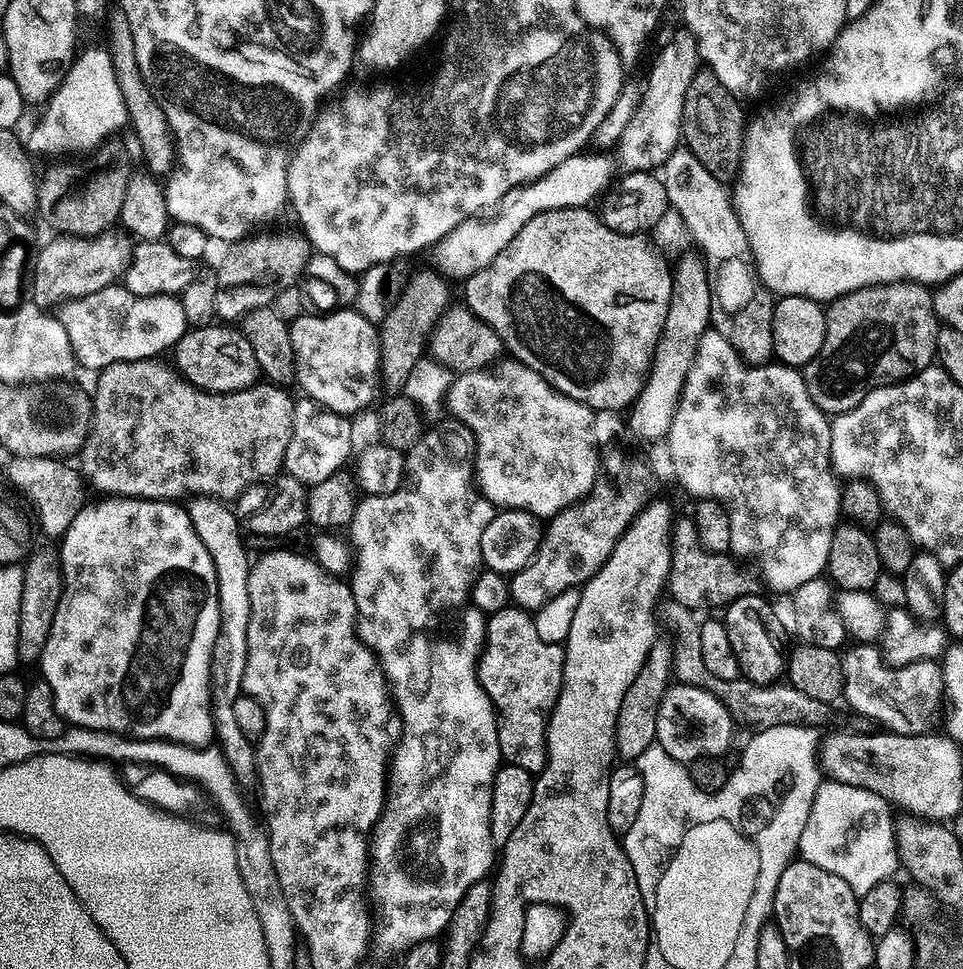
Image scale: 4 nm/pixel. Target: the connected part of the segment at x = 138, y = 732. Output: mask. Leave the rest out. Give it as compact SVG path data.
M108 496L100 498L97 504L85 503L83 508L78 510L77 517L74 518L69 528L66 529L59 541L58 551L60 553L60 569L64 575L64 589L61 592L61 601L58 602L58 608L55 611L54 622L49 628L49 637L46 638L45 648L41 650L38 659L38 666L42 675L43 683L50 686L50 690L54 694L54 706L58 710L58 714L69 725L78 728L89 728L90 730L98 730L99 732L117 732L120 736L126 736L133 740L169 740L175 744L188 744L191 748L203 748L213 739L214 729L212 727L212 675L210 674L211 658L214 654L214 644L220 633L220 598L218 596L218 578L214 562L210 556L210 550L202 544L202 538L198 538L198 534L194 530L194 526L188 517L187 507L181 506L179 503L170 500L141 500L139 496Z

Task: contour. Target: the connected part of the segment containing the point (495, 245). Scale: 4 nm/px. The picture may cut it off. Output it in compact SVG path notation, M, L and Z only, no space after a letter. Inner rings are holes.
M598 152L594 154L577 153L539 179L521 187L512 187L493 211L494 216L472 217L459 223L431 247L433 269L449 281L463 282L478 270L484 269L513 241L518 230L522 230L526 222L530 222L539 213L548 209L587 207L592 202L590 200L597 195L598 198L611 185L611 162L604 157L607 155Z

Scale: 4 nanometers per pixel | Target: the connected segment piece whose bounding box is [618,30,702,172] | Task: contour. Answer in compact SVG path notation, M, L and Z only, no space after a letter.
M689 30L674 33L672 41L657 56L648 76L648 85L642 89L633 117L618 143L620 160L628 172L652 172L659 169L666 158L670 158L670 154L681 147L683 102L686 101L687 87L701 64L696 35Z

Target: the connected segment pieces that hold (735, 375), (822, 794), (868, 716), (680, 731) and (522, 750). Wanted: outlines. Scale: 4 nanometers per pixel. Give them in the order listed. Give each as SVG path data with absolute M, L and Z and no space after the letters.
M709 327L708 331L700 335L700 341L696 344L694 360L690 362L684 385L680 390L680 401L674 410L674 418L668 427L666 443L668 443L668 460L672 463L672 472L676 480L692 495L692 498L701 500L716 500L726 510L730 518L730 552L733 557L741 561L753 560L764 584L773 588L776 592L791 594L798 586L817 579L827 569L830 558L830 542L834 538L836 529L842 520L840 511L841 485L838 477L832 471L832 459L830 458L830 430L832 425L829 417L820 411L820 407L810 398L810 390L806 390L806 382L801 369L789 368L787 364L772 362L764 366L749 366L745 364L734 346L718 334L718 330Z
M825 779L814 794L814 806L810 806L806 826L802 826L799 855L814 866L822 866L822 870L830 870L830 874L838 874L838 878L842 878L842 882L846 882L857 897L865 896L874 890L874 886L893 879L900 868L900 856L896 852L896 826L891 811L893 809L888 801L870 790Z
M860 642L848 653L844 652L844 691L843 699L848 699L848 704L857 713L857 717L869 722L877 720L878 725L883 726L889 732L895 732L898 736L923 736L931 733L940 716L940 707L946 704L946 691L944 688L944 669L935 660L919 660L905 668L891 668L884 664L880 656L879 647L868 642Z
M673 683L664 691L656 715L656 743L681 762L697 760L699 756L723 757L732 744L734 721L731 714L706 690L689 684Z
M499 608L486 620L486 643L478 661L480 685L498 711L501 757L522 770L539 774L548 763L546 721L564 689L564 649L544 642L525 609Z

